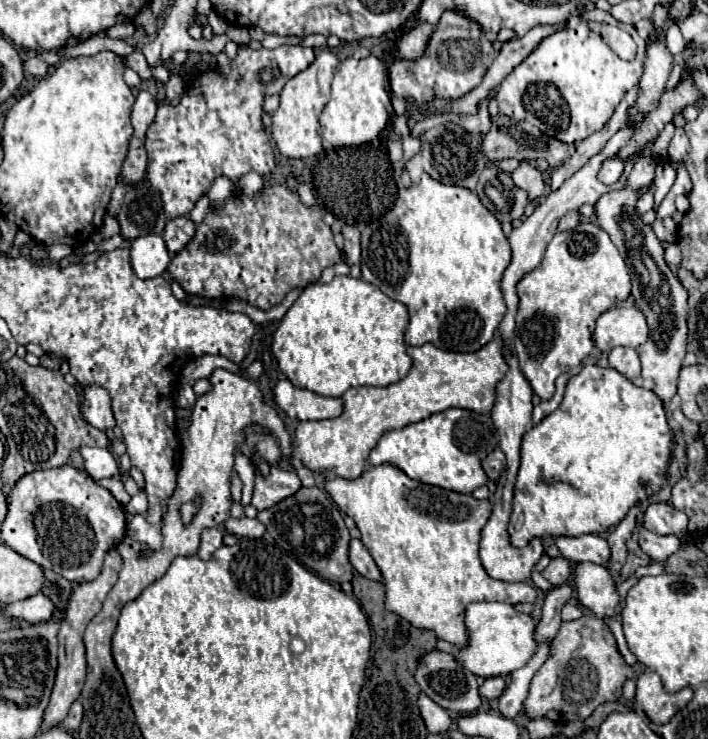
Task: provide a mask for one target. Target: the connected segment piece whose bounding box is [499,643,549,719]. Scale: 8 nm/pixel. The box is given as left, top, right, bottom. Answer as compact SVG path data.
M543 643L543 647L539 647L535 651L535 655L531 657L531 661L525 667L511 673L511 679L499 697L501 713L511 713L511 719L515 719L519 715L519 711L523 709L523 701L527 697L527 691L529 691L529 683L531 683L535 671L543 665L543 661L547 657L549 657L549 645Z

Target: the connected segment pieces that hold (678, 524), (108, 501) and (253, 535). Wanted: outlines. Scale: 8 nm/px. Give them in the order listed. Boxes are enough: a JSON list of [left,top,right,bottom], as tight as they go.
[[643,503,687,535],[1,465,125,583],[225,517,265,539]]

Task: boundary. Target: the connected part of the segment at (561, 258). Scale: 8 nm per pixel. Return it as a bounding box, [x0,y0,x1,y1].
[513,221,631,399]

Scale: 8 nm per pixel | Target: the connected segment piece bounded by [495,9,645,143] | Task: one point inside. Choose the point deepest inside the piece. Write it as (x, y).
(569, 85)

